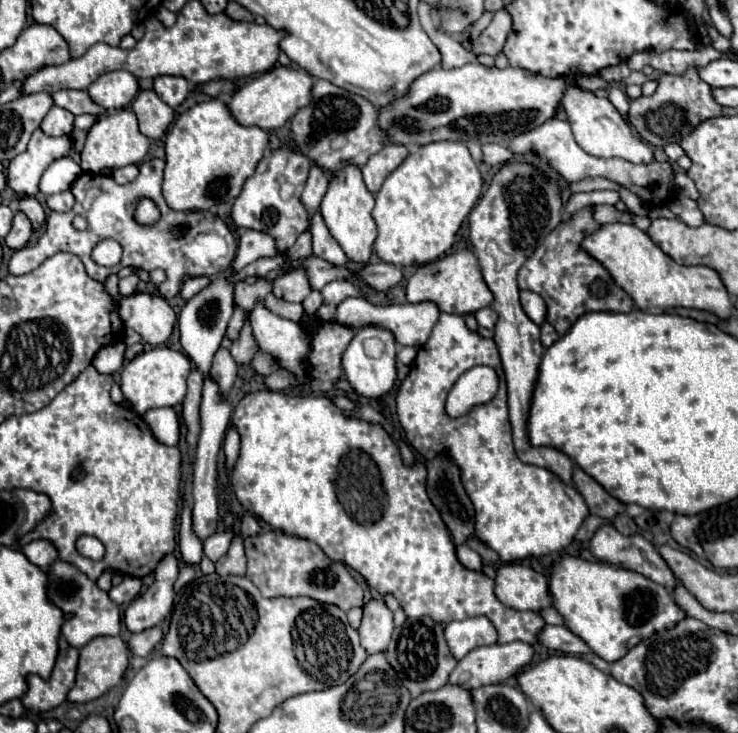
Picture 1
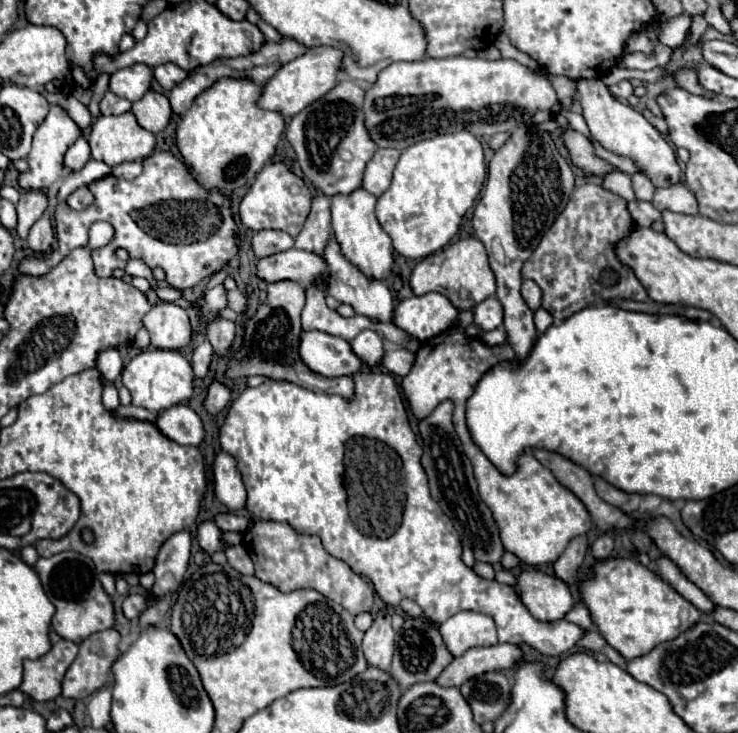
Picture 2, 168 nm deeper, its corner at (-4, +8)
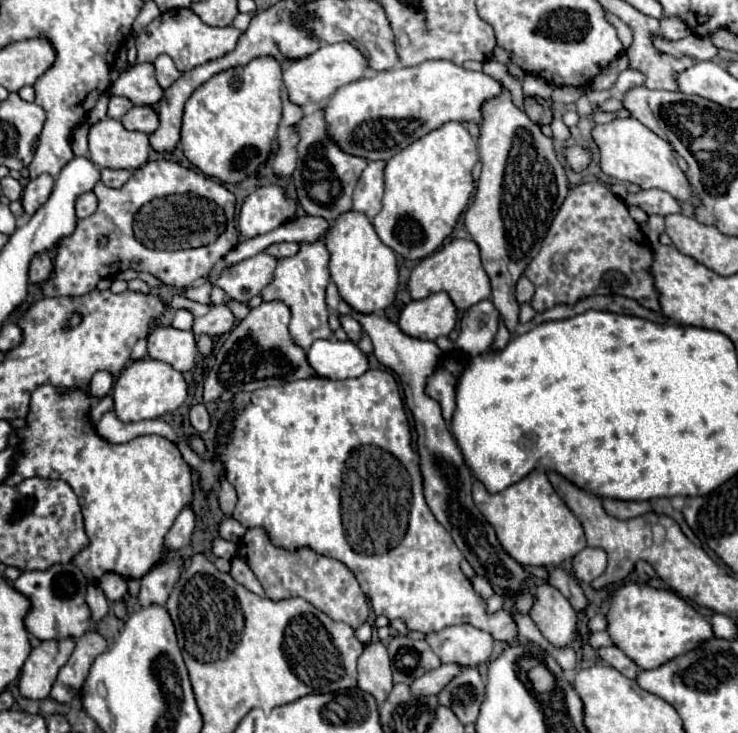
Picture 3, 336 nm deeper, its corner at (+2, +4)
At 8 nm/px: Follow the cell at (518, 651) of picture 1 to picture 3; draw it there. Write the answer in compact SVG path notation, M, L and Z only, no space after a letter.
M441 665L433 671L427 671L425 675L421 675L419 679L415 679L409 689L413 695L437 695L457 673L461 671L461 667L455 665Z

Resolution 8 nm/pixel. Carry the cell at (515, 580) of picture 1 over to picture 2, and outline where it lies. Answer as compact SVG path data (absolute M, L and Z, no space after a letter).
M525 569L517 577L521 601L529 613L539 621L559 621L573 607L573 595L569 587L539 569Z

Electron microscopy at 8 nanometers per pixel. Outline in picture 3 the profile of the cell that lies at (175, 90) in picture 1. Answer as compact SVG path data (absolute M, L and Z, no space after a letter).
M159 55L153 65L155 65L155 73L157 73L157 83L159 83L163 89L167 89L167 87L169 87L175 79L179 79L179 75L181 75L169 55Z

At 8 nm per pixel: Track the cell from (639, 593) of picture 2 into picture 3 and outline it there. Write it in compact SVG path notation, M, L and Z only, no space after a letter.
M627 583L615 591L607 621L607 631L613 643L625 655L631 655L631 659L635 659L635 663L639 663L643 669L657 669L715 637L711 623L677 593L653 589L641 583Z

